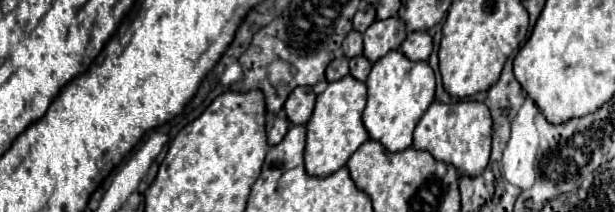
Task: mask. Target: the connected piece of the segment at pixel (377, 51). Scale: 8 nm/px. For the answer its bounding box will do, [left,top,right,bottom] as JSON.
[364,16,408,62]

